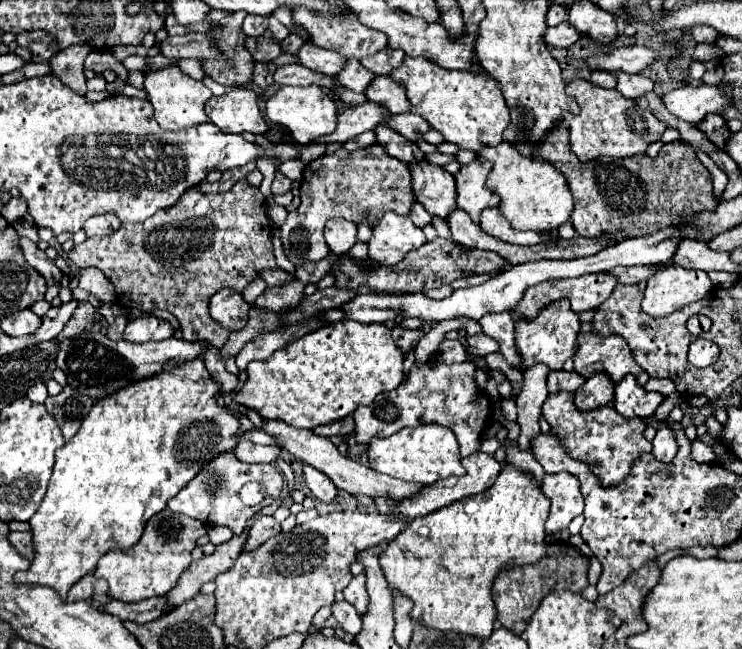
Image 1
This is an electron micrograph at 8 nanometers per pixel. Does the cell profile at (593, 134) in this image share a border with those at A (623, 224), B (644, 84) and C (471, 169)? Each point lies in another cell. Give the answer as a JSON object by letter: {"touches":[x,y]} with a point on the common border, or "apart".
{"A":{"touches":[597,157]},"B":{"touches":[622,94]},"C":"apart"}

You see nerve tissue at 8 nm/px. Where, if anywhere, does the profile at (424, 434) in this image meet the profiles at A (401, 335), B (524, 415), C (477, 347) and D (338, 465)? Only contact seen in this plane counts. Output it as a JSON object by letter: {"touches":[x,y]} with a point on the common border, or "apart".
{"A":"apart","B":"apart","C":"apart","D":{"touches":[394,477]}}

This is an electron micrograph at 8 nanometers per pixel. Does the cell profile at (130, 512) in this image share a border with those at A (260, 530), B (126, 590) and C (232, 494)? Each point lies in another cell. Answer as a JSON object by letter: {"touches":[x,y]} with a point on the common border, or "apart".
{"A":"apart","B":{"touches":[129,547]},"C":{"touches":[196,474]}}

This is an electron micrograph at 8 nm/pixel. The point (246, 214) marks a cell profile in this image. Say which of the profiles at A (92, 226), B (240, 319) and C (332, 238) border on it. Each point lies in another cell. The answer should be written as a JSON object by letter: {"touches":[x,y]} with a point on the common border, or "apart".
{"A":{"touches":[106,235]},"B":{"touches":[209,303]},"C":"apart"}

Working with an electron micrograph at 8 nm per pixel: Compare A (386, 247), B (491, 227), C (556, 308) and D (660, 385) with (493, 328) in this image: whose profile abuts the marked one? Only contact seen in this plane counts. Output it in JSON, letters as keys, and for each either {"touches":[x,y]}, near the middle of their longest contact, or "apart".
{"A":"apart","B":"apart","C":{"touches":[515,345]},"D":"apart"}

